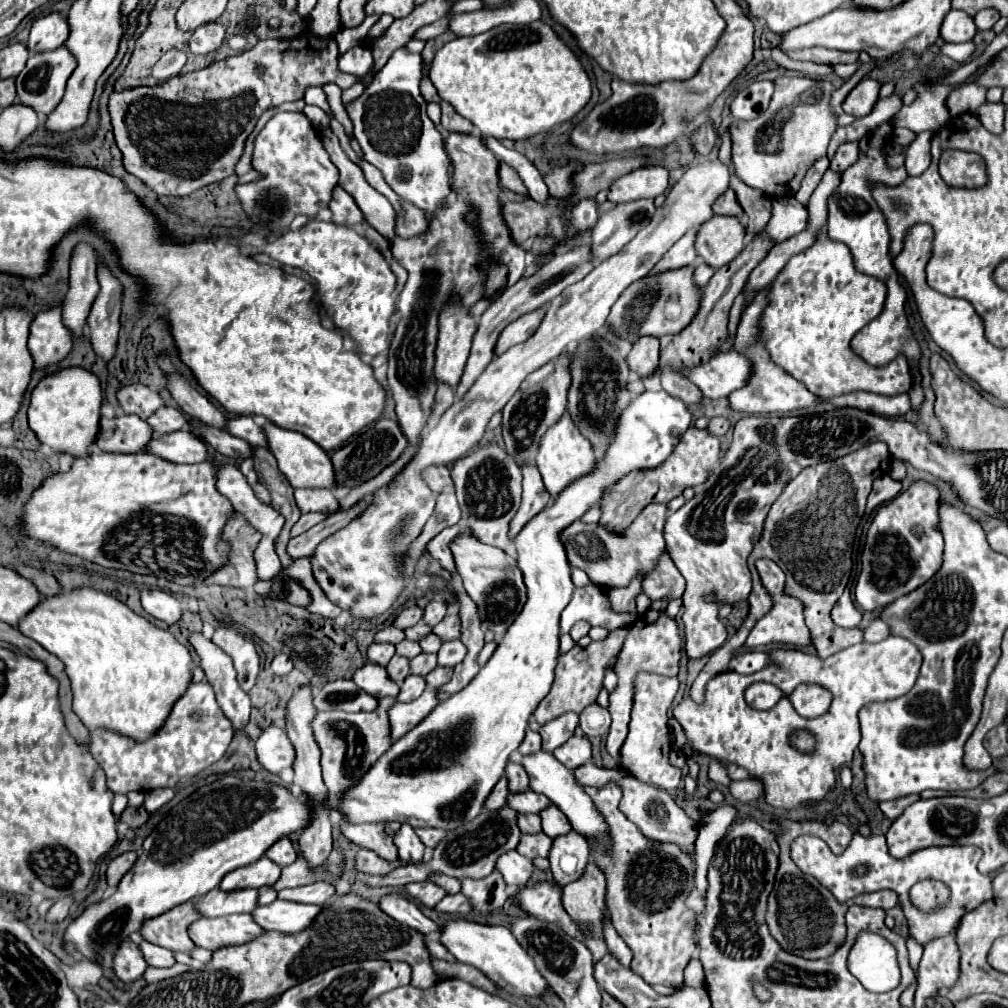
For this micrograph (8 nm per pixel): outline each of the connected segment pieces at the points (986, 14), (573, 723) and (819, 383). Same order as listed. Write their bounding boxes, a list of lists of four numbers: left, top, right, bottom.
[[974,9,1000,31],[540,713,578,751],[762,229,912,399]]

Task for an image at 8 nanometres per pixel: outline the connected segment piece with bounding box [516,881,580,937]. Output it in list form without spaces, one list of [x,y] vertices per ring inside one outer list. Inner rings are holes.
[[[536,883],[526,885],[516,891],[516,903],[536,919],[544,921],[560,921],[562,929],[568,935],[580,937],[580,927],[564,913],[564,907],[560,907],[560,887],[552,883]]]

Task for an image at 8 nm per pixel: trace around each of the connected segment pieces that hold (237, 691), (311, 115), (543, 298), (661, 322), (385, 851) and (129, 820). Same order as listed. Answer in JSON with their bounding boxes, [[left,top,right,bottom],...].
[[188,633,250,729],[304,105,330,129],[456,245,596,399],[608,265,700,345],[342,817,396,861],[120,807,148,829]]

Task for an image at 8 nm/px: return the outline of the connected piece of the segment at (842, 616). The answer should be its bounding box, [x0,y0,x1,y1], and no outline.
[834,585,862,627]

